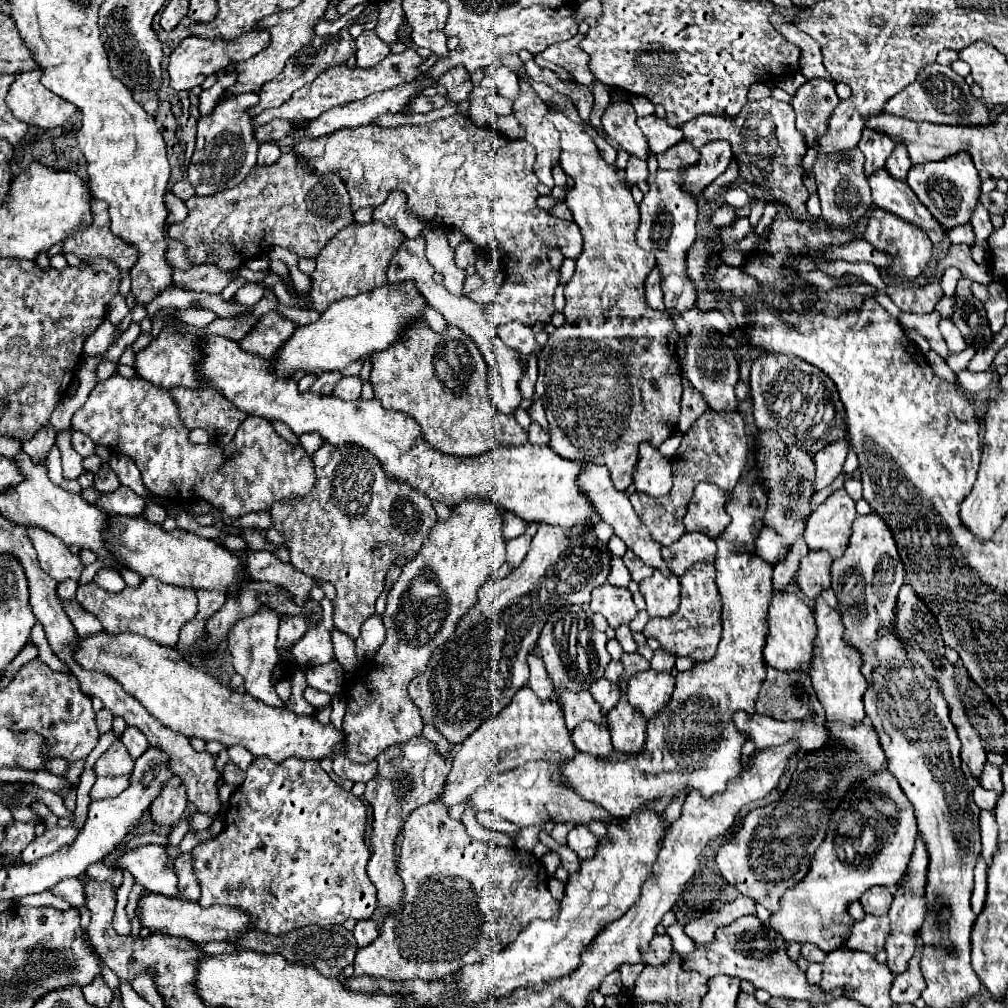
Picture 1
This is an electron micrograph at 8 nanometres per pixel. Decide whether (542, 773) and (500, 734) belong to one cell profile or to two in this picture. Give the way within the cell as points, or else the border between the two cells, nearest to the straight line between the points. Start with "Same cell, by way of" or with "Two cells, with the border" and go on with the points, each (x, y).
Two cells, with the border (489, 778), (497, 774), (496, 772), (507, 772), (506, 770), (519, 768), (529, 761), (544, 761), (551, 763), (552, 766), (557, 766)

